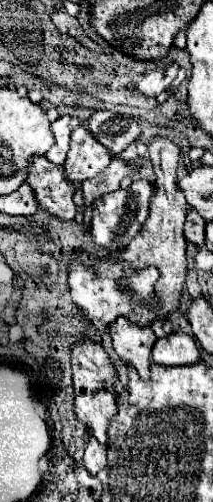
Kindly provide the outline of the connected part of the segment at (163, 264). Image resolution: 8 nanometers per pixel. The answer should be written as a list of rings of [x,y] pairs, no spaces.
[[[156,135],[148,143],[148,153],[150,153],[150,163],[156,173],[156,183],[154,183],[154,197],[150,201],[150,215],[140,229],[140,233],[130,241],[128,249],[118,253],[118,261],[128,261],[132,267],[146,267],[154,265],[160,271],[160,279],[156,283],[156,291],[162,299],[162,307],[158,317],[164,319],[168,317],[170,311],[178,309],[178,299],[182,291],[182,283],[186,279],[186,237],[184,237],[184,215],[188,209],[188,203],[184,199],[184,191],[178,187],[178,167],[180,167],[180,147],[170,141],[168,137]]]

